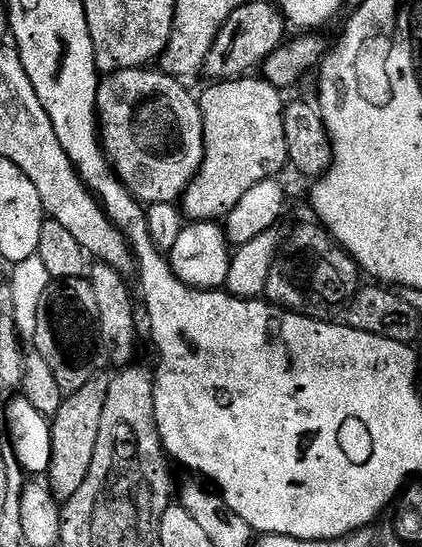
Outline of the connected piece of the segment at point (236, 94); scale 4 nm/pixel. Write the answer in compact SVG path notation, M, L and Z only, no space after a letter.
M257 75L238 77L236 81L218 81L210 84L205 94L200 94L199 104L205 127L205 159L197 178L185 189L183 213L190 222L225 219L247 191L257 183L278 176L281 168L289 165L285 107L282 90Z

